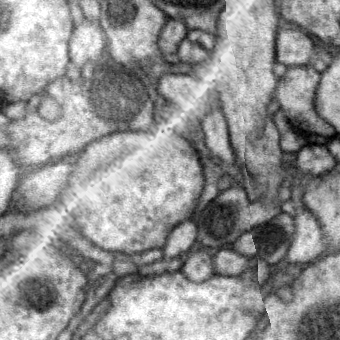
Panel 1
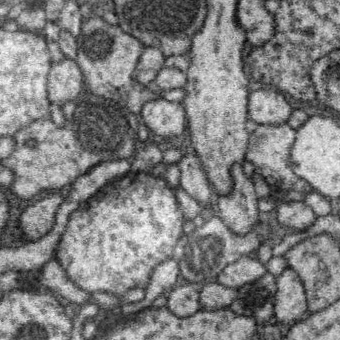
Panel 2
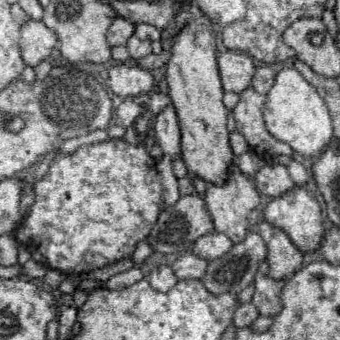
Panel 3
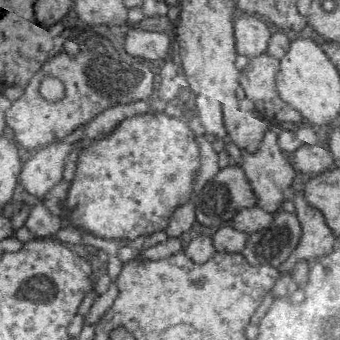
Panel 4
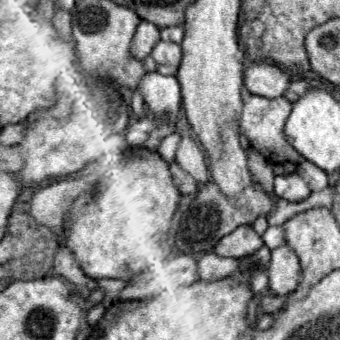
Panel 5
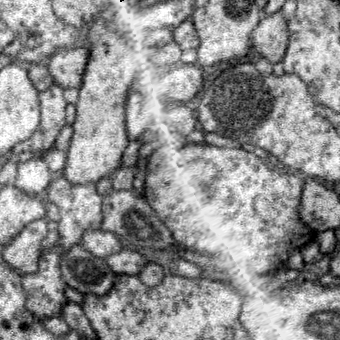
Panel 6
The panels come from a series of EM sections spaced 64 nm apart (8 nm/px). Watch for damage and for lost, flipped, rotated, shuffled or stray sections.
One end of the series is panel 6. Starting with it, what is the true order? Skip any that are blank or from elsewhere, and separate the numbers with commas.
6, 3, 4, 1, 2, 5

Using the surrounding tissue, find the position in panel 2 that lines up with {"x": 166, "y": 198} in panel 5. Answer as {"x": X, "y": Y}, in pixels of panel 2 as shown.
{"x": 171, "y": 225}

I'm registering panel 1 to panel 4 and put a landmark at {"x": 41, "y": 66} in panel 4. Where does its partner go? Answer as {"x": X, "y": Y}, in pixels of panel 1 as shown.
{"x": 42, "y": 86}

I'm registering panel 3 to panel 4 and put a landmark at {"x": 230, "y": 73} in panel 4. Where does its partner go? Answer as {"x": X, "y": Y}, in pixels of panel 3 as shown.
{"x": 218, "y": 109}

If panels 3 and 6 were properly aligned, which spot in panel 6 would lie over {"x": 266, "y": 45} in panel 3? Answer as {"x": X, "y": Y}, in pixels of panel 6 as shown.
{"x": 33, "y": 43}

